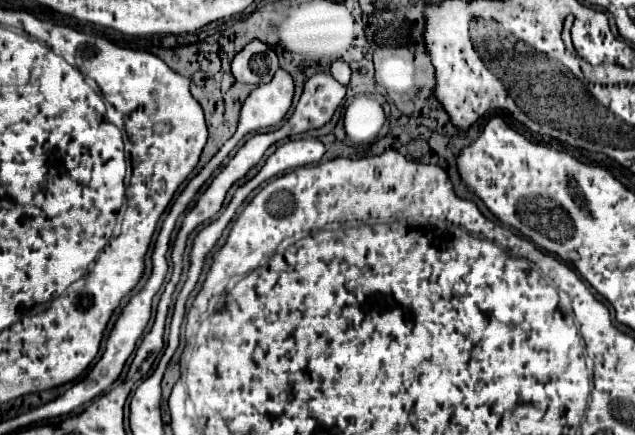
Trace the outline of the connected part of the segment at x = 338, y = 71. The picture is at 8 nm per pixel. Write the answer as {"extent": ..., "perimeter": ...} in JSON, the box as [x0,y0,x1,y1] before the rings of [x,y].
{"extent":[330,62,350,84],"perimeter":[[[332,62],[332,66],[330,66],[330,74],[340,82],[340,84],[348,84],[348,80],[350,80],[350,66],[346,64],[346,62]]]}

